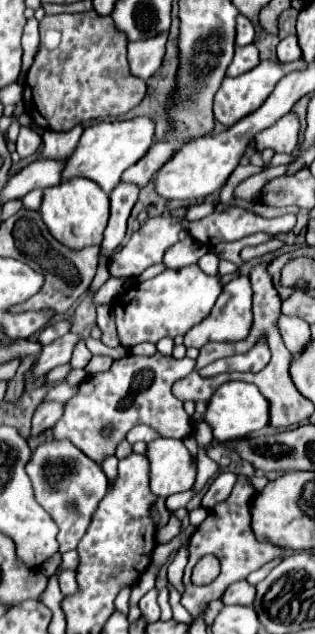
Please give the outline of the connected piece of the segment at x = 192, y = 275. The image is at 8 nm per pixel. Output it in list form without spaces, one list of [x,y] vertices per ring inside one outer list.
[[[188,265],[182,269],[166,269],[154,279],[134,283],[112,303],[112,311],[116,315],[118,339],[126,349],[130,349],[144,341],[158,343],[162,337],[184,335],[192,325],[200,323],[200,319],[204,319],[210,313],[220,291],[222,285],[218,283],[218,277],[202,273],[198,265]]]

